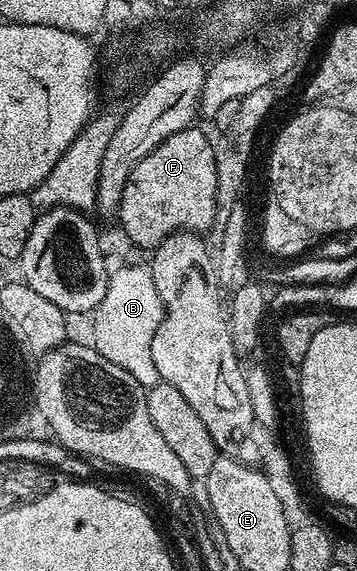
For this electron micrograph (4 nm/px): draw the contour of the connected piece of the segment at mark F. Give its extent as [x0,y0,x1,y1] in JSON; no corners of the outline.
[116,127,220,251]

